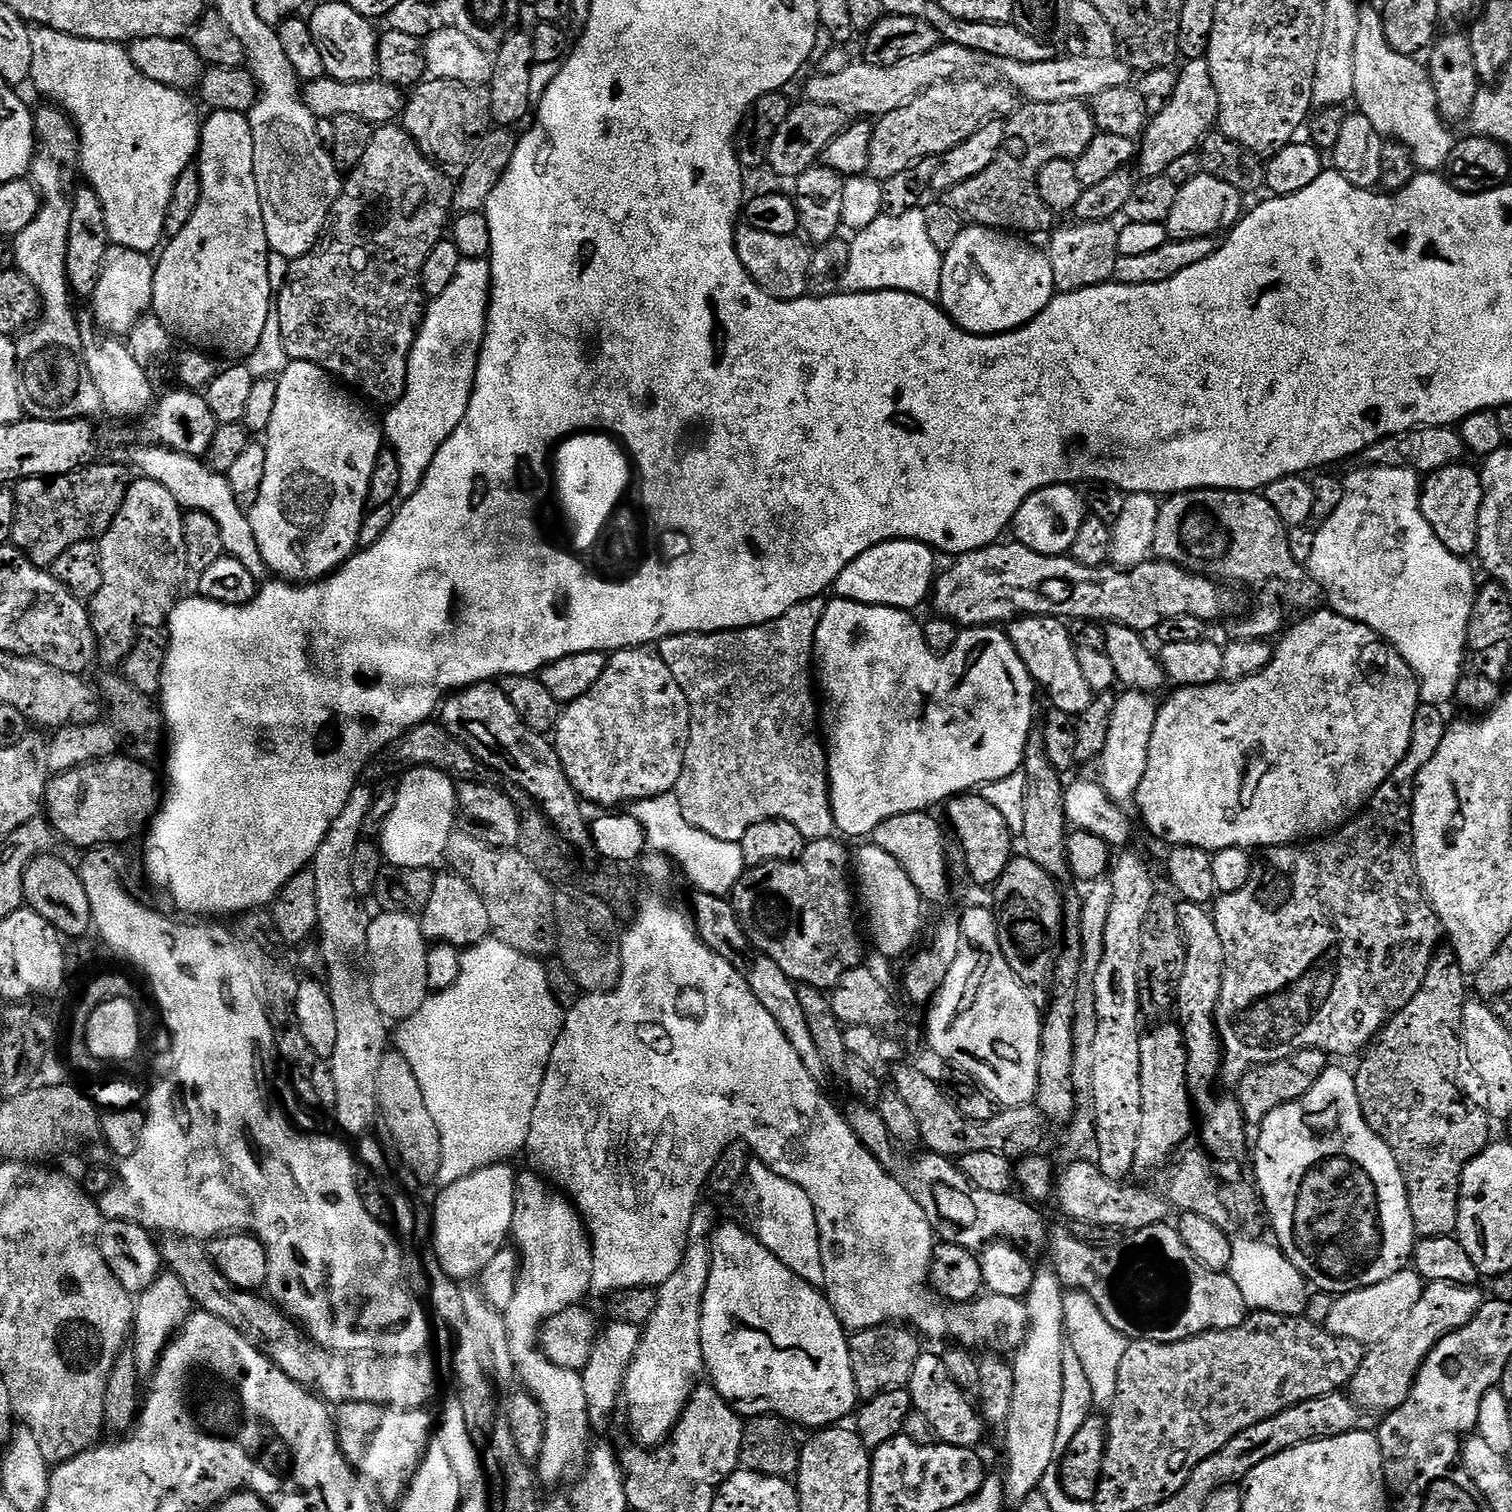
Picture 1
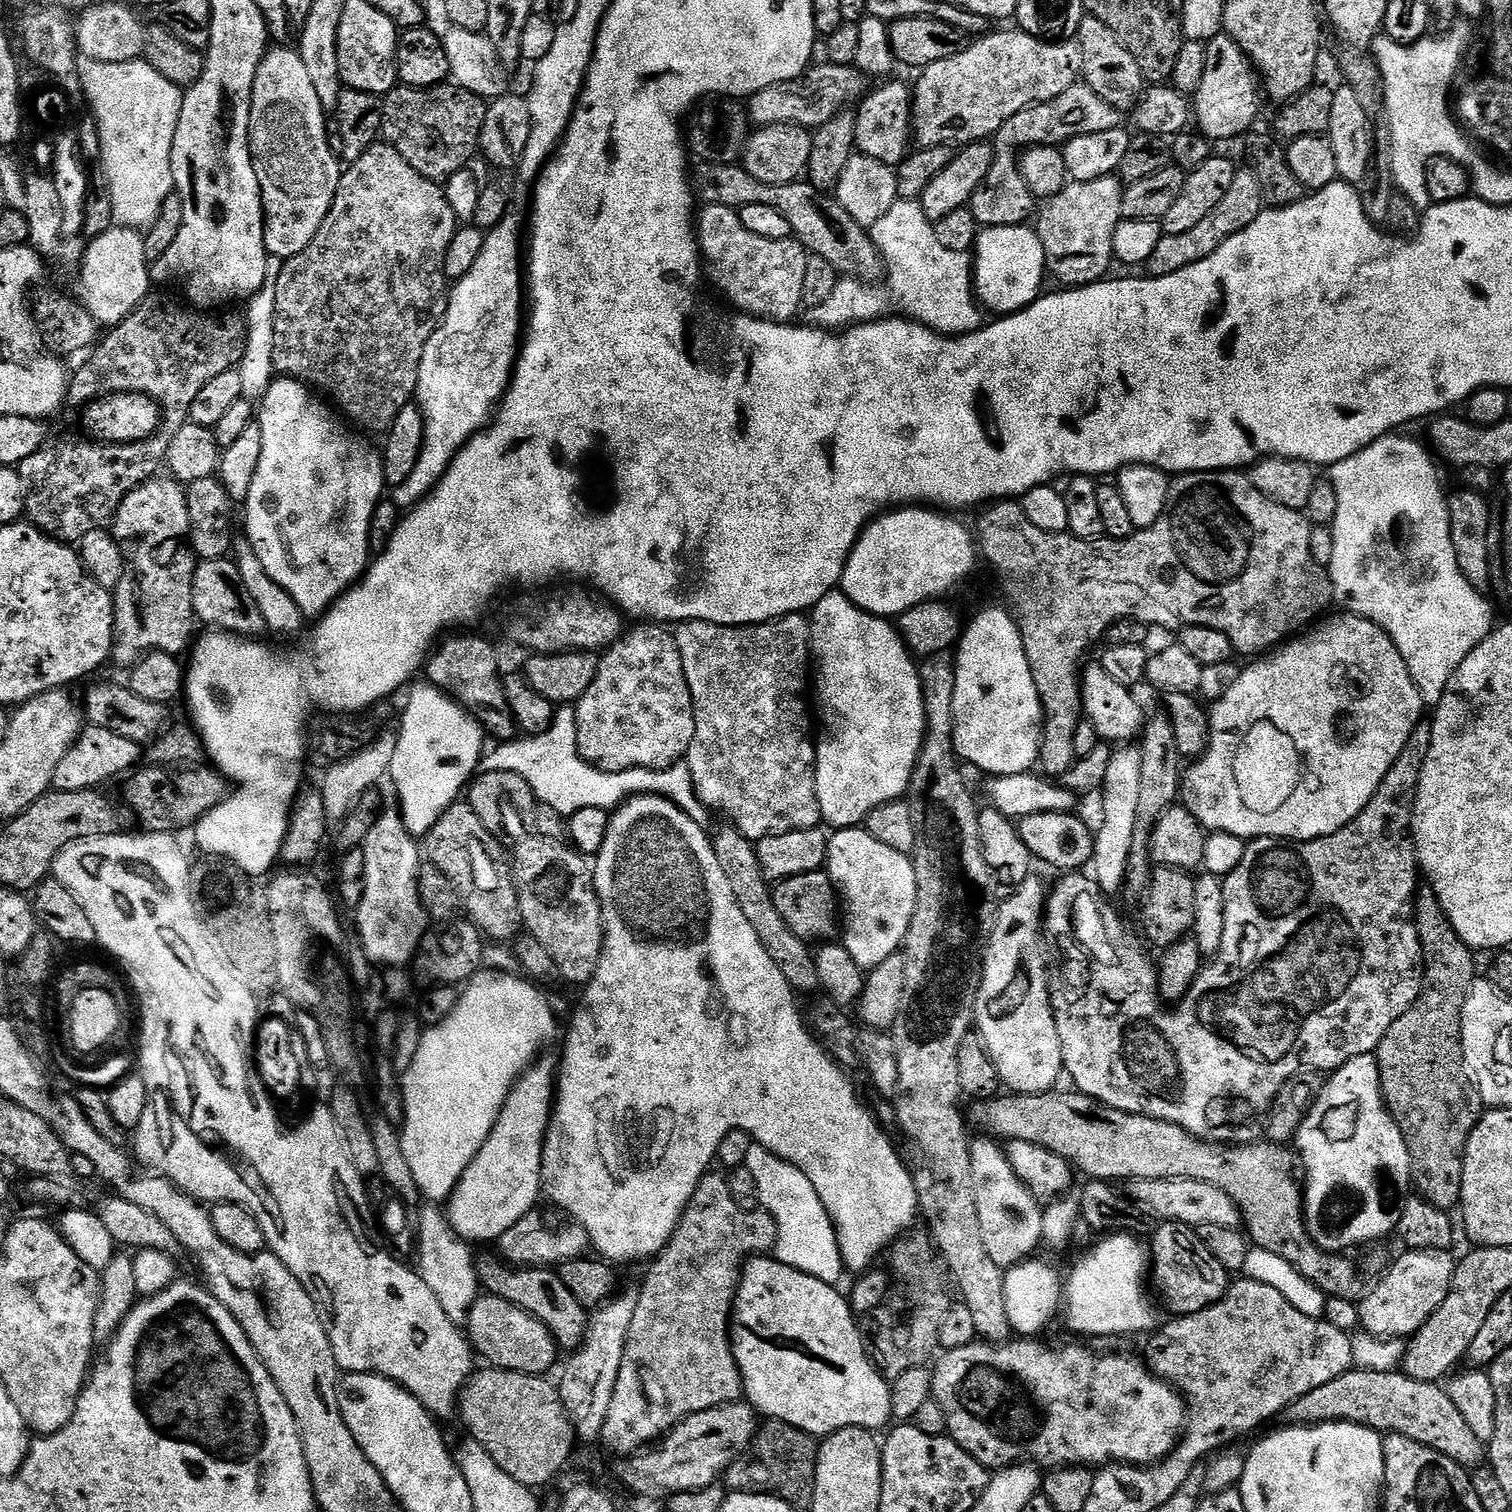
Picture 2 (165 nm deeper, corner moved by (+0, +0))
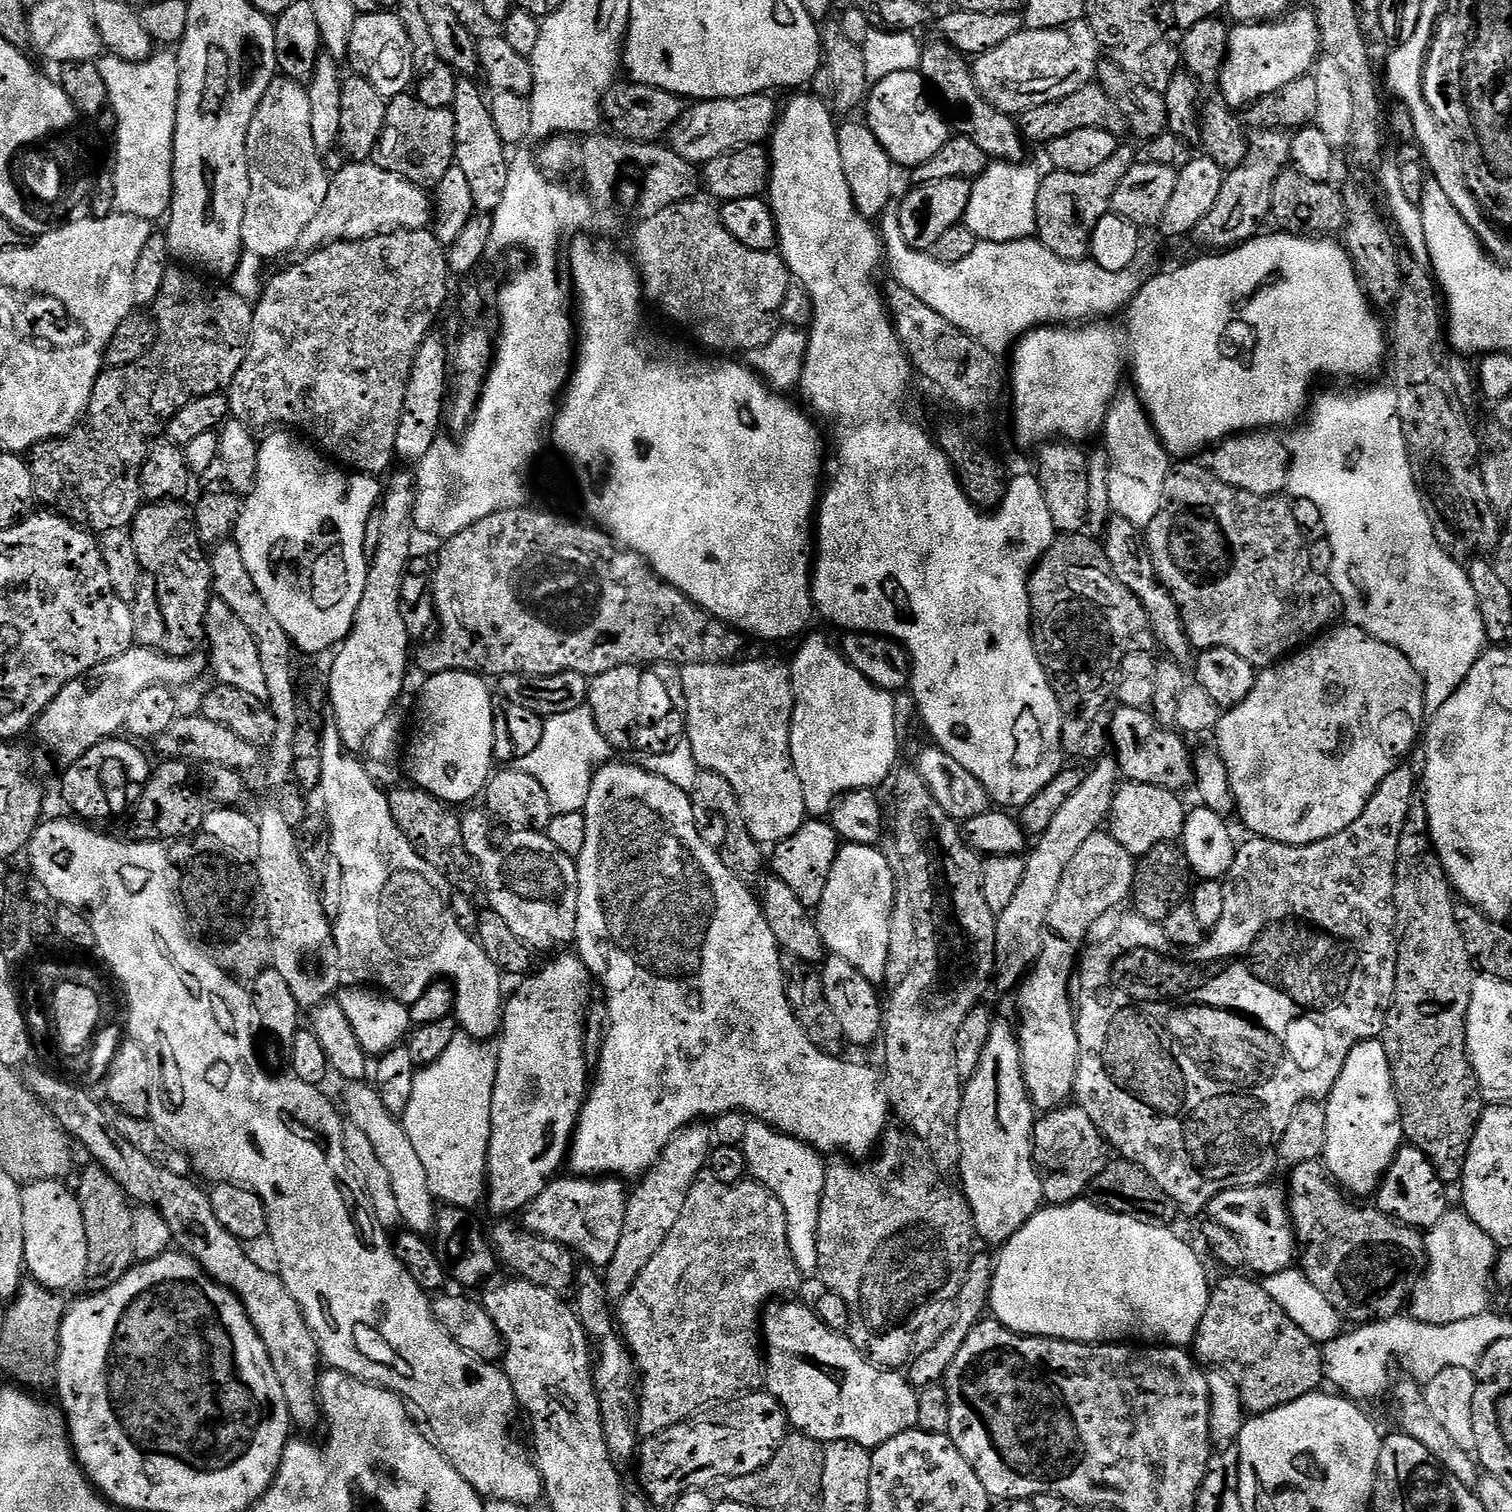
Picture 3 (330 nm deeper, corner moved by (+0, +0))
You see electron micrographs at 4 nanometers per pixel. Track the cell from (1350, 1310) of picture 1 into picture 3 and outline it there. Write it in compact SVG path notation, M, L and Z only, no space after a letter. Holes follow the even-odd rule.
M1450 1210L1433 1228L1427 1229L1424 1249L1428 1255L1428 1263L1424 1265L1424 1275L1412 1291L1410 1315L1413 1320L1423 1324L1446 1326L1450 1322L1462 1322L1466 1318L1474 1318L1489 1311L1491 1304L1488 1303L1492 1300L1498 1249L1490 1234L1486 1234L1486 1230L1478 1226L1478 1222L1471 1220L1463 1210Z

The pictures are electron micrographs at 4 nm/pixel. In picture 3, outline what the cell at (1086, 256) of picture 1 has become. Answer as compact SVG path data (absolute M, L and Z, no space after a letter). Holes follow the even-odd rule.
M1120 146L1114 158L1098 166L1098 170L1090 170L1090 174L1049 171L1049 176L1045 175L1041 179L1038 190L1035 235L1051 252L1058 254L1058 258L1089 259L1092 235L1103 216L1112 212L1112 199L1114 190L1118 190L1118 182L1122 182L1122 178L1126 178L1126 174L1137 163L1135 150Z

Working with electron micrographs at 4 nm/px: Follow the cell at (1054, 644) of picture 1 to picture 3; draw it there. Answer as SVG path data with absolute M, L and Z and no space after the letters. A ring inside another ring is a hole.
M1117 707L1116 714L1109 719L1109 737L1121 775L1131 783L1162 786L1180 794L1183 788L1193 783L1193 753L1188 753L1188 744L1179 731L1164 728L1156 721L1151 711L1143 708Z

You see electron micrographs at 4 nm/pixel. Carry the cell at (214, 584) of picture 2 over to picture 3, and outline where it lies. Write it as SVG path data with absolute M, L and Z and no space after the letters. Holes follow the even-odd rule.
M219 598L208 602L204 619L204 639L206 648L212 651L210 668L216 671L216 680L234 690L244 692L257 702L267 701L266 673L262 670L262 659L259 657L258 644L250 630L242 624L234 611Z

